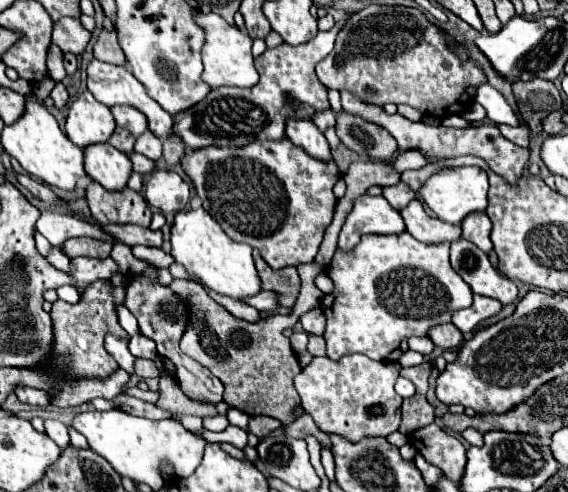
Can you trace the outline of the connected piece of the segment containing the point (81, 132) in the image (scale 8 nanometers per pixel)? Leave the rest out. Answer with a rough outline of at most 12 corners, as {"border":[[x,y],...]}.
{"border":[[86,90],[70,106],[66,136],[78,146],[108,142],[116,124]]}

